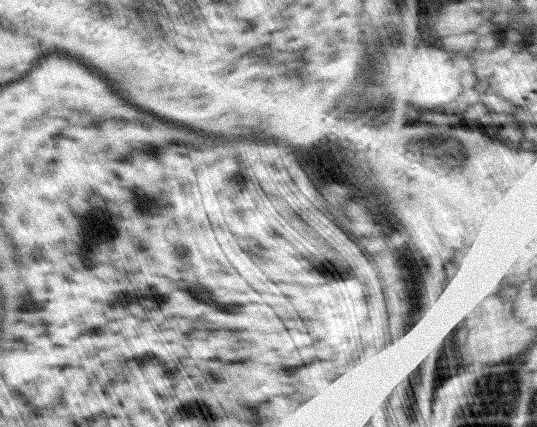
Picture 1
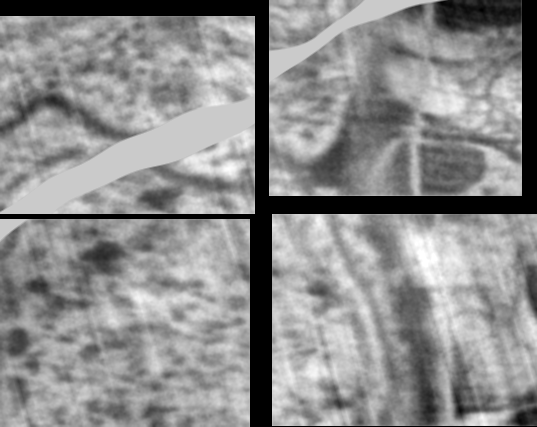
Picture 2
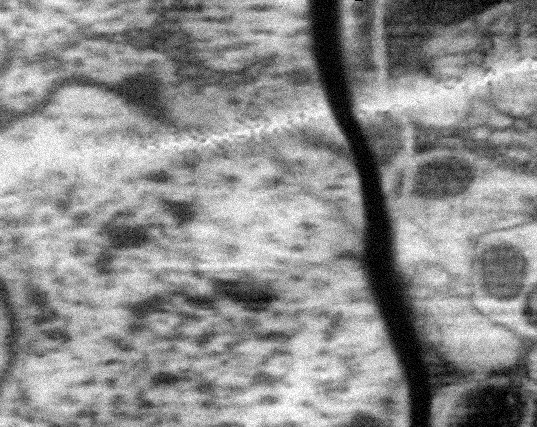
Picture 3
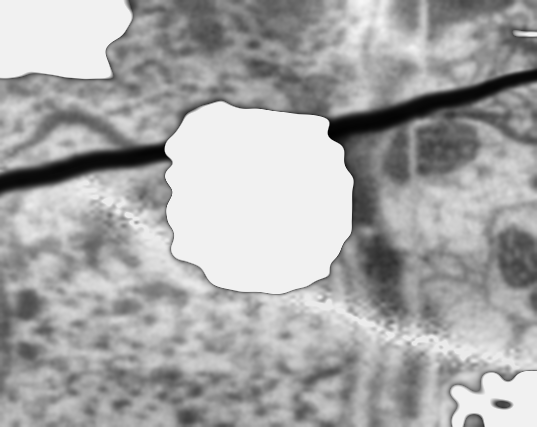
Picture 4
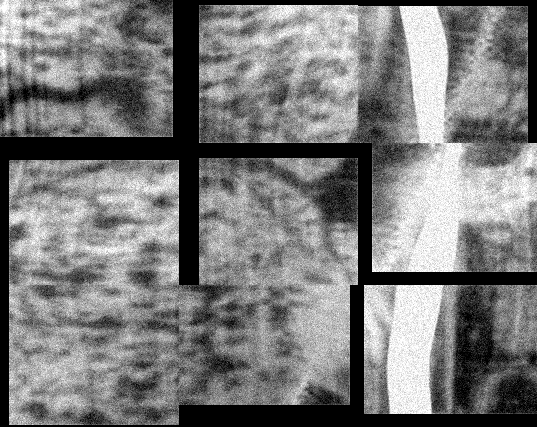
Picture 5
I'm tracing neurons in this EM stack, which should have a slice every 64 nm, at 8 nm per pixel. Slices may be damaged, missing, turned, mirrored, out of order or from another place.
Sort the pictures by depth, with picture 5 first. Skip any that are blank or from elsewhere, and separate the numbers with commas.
5, 3, 1, 4, 2

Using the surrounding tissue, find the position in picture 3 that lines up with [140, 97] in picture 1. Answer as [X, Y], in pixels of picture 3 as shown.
[155, 112]

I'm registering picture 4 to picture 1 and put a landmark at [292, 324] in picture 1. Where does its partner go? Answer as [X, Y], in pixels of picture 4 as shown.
[295, 320]

